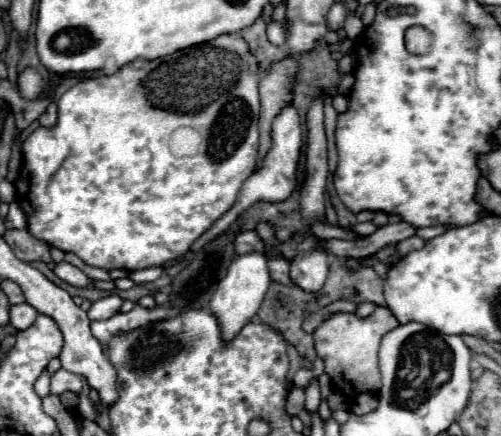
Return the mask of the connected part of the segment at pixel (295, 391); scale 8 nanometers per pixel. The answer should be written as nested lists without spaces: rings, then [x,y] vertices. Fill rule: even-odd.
[[[294,386],[288,394],[288,404],[286,404],[286,410],[290,416],[296,416],[300,410],[304,408],[304,390]]]

